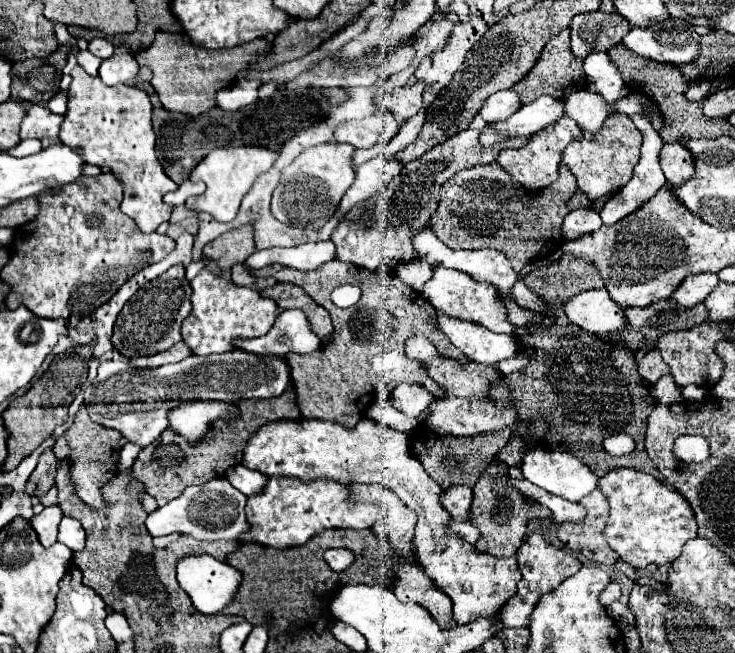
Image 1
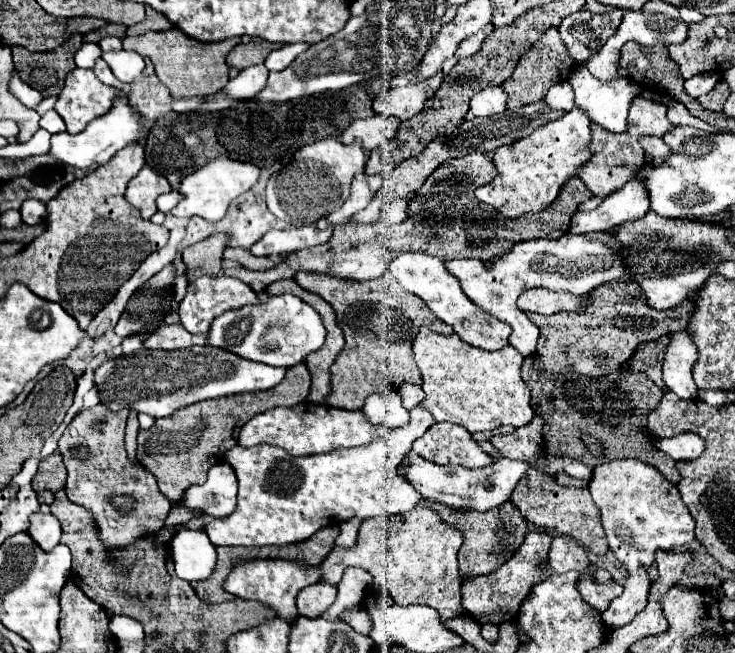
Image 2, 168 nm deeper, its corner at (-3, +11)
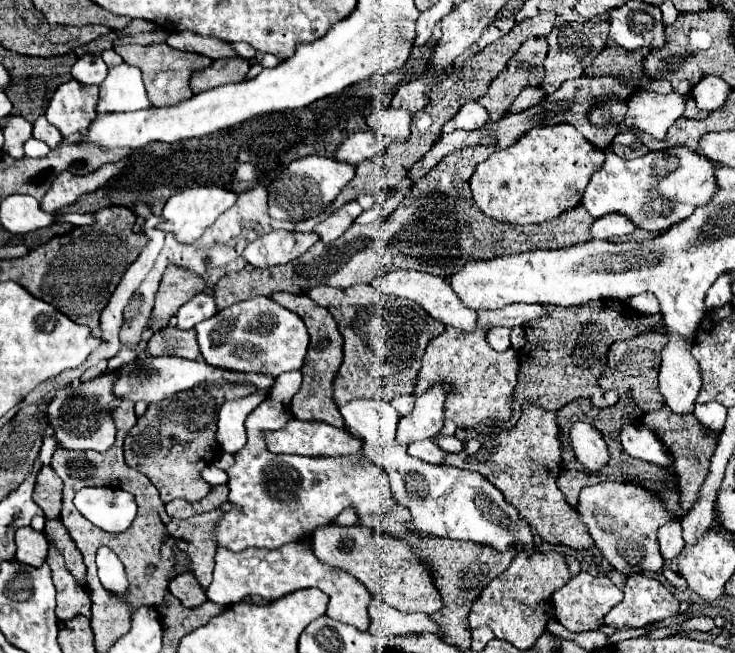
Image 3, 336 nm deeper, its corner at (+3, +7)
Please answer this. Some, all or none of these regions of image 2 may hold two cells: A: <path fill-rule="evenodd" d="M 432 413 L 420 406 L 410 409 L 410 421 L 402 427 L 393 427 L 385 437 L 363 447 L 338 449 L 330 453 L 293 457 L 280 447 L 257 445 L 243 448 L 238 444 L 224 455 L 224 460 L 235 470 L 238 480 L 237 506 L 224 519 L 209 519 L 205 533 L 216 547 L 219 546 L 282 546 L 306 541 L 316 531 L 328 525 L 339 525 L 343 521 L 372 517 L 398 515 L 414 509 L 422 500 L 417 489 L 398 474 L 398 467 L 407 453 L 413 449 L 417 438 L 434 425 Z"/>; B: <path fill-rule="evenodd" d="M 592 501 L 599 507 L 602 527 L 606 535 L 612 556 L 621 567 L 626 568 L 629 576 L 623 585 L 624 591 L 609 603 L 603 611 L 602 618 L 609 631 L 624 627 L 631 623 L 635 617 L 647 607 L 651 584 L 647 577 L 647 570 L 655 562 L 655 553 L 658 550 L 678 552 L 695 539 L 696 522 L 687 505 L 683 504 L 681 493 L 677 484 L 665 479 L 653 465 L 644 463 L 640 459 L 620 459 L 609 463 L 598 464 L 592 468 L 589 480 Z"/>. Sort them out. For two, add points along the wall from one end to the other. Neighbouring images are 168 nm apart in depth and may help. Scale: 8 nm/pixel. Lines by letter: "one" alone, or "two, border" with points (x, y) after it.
A: one
B: one

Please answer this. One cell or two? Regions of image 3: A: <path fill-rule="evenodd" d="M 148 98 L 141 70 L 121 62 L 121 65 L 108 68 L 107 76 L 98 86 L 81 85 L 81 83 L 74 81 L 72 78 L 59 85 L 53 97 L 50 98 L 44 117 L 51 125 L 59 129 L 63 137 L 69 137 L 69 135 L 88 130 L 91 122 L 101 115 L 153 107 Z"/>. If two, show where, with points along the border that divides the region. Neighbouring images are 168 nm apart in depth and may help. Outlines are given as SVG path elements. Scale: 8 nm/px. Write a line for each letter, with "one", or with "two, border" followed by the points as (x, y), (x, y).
A: two, border (98, 86), (98, 99), (94, 109), (96, 117)

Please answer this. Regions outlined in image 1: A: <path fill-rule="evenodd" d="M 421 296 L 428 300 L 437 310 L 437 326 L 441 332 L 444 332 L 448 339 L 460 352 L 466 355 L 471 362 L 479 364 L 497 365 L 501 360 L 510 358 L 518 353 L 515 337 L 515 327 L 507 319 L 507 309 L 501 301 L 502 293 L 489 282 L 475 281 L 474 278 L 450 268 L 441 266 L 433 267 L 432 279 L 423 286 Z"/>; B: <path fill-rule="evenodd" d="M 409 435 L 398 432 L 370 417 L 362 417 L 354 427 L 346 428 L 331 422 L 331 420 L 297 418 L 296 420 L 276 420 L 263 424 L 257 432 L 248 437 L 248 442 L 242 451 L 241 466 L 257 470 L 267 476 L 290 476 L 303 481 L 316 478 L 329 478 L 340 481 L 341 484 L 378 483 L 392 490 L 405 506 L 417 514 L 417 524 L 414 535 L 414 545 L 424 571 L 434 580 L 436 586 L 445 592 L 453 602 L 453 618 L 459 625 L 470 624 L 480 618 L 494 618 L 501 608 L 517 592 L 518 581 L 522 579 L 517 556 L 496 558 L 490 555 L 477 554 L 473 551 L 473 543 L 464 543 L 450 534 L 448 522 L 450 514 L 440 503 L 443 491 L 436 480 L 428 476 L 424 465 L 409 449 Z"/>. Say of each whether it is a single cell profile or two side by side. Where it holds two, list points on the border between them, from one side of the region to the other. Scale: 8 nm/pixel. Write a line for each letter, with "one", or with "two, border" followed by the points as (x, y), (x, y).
A: two, border (437, 311), (440, 310), (449, 315), (467, 319), (497, 333), (510, 333), (514, 335)
B: one

